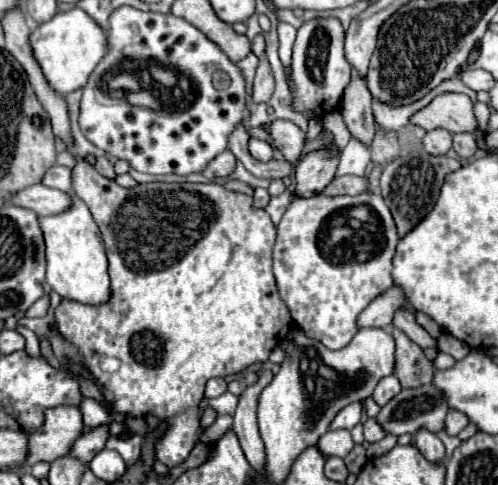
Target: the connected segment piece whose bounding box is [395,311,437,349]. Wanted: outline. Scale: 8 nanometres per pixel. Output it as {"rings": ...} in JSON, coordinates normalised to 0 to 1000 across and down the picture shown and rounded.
{"rings":[[[797,641],[793,645],[793,674],[801,674],[805,682],[813,682],[837,711],[845,711],[849,720],[878,720],[878,699],[869,699],[833,658],[829,645],[821,641]]]}

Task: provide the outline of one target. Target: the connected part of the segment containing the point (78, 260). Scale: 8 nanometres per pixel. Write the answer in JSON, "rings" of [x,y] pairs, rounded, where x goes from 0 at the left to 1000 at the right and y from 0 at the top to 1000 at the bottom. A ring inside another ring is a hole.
{"rings":[[[147,402],[139,435],[86,447],[82,472],[94,505],[94,584],[127,616],[159,621],[171,629],[203,629],[223,616],[223,584],[215,563],[215,526],[203,476],[179,439],[179,427]]]}

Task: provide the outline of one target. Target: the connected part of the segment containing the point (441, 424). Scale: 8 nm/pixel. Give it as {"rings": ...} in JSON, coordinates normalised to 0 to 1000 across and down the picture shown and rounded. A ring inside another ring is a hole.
{"rings":[[[845,794],[837,802],[805,802],[805,810],[797,819],[789,819],[757,856],[757,868],[765,872],[765,880],[777,893],[789,897],[809,897],[809,893],[837,893],[837,885],[853,880],[869,893],[882,893],[894,885],[894,856],[902,852],[902,835],[894,814],[873,798],[873,794]]]}

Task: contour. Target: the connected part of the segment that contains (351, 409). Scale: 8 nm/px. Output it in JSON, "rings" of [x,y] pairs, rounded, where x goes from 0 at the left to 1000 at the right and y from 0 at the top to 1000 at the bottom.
{"rings":[[[705,831],[677,852],[665,885],[709,885],[725,868],[725,831]]]}

